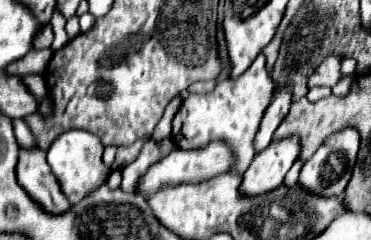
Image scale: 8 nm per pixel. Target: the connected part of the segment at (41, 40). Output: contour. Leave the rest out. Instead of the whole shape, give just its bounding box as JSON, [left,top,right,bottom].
[34,25,54,49]

